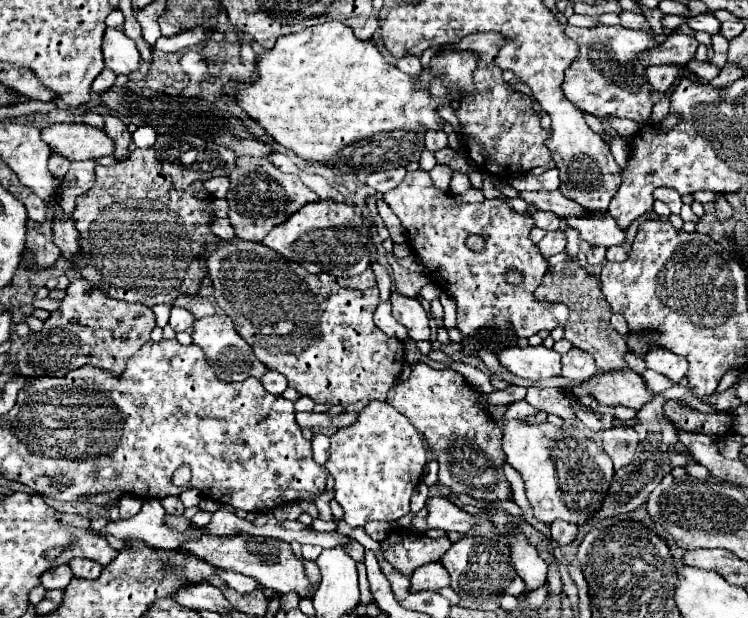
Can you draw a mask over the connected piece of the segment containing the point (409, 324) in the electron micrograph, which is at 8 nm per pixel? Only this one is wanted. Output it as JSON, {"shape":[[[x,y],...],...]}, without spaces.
{"shape":[[[392,292],[390,302],[392,302],[392,314],[402,326],[406,326],[408,338],[412,338],[412,340],[430,340],[430,334],[432,334],[430,316],[418,300],[406,298],[398,292]]]}

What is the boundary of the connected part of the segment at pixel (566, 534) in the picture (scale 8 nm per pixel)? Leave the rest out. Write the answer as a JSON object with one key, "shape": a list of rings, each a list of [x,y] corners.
{"shape":[[[554,520],[552,524],[548,524],[552,540],[556,540],[558,544],[570,544],[576,534],[578,534],[578,526],[570,524],[570,522],[562,522],[562,520]]]}

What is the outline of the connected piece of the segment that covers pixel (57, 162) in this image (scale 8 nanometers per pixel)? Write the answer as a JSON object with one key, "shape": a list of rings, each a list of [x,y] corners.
{"shape":[[[56,152],[56,154],[52,154],[48,168],[50,168],[50,172],[52,172],[58,180],[62,180],[64,174],[68,172],[68,168],[70,168],[70,160],[68,160],[66,156],[60,156],[60,154]]]}

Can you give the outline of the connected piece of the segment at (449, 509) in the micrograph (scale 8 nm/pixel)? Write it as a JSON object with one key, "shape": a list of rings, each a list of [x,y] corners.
{"shape":[[[430,498],[428,500],[428,526],[430,528],[442,528],[446,532],[454,530],[454,532],[462,532],[466,534],[468,530],[478,526],[478,520],[464,512],[462,508],[458,508],[456,504],[452,504],[448,498]]]}

